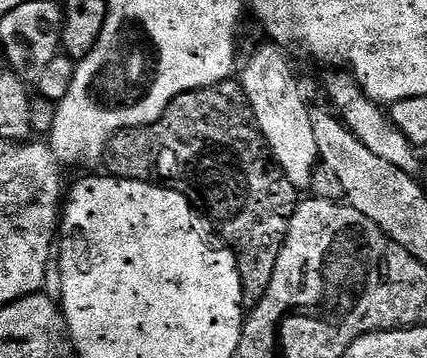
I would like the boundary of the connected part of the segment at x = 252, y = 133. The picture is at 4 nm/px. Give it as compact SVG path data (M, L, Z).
M229 79L205 89L195 89L178 95L152 125L139 129L122 129L115 133L108 142L107 165L107 172L113 177L165 185L167 189L173 189L187 197L193 206L201 210L204 208L209 219L216 224L216 229L224 240L221 242L236 257L245 302L255 303L266 295L270 279L274 279L278 255L292 227L298 190L272 157L268 141L256 126L256 116L250 107L250 99L246 99L246 91L240 86L239 80Z

